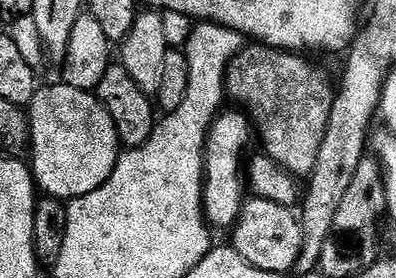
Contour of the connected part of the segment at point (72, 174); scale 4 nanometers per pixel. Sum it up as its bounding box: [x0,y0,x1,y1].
[29,83,121,203]

